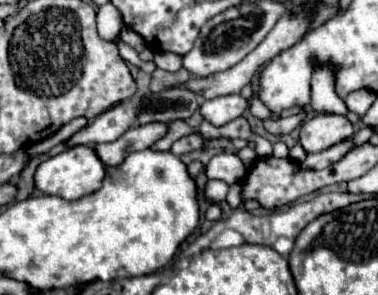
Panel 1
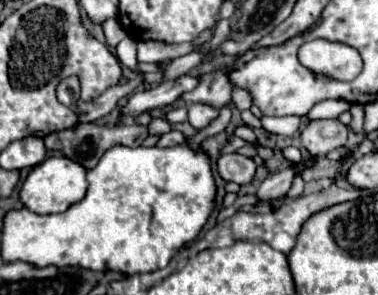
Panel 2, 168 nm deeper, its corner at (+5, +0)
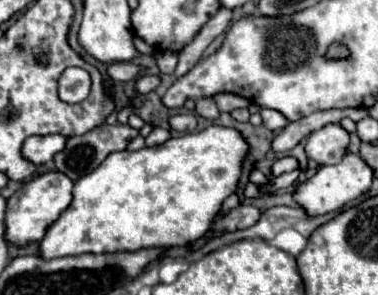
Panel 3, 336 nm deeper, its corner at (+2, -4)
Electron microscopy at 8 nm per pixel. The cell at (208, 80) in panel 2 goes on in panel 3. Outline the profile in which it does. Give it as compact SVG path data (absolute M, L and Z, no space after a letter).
M203 97L203 99L197 99L197 107L195 107L197 115L209 119L209 121L215 121L219 117L219 109L217 109L217 103L213 101L213 97Z

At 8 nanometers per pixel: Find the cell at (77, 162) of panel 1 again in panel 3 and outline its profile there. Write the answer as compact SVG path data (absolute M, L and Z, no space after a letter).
M47 171L23 183L7 201L5 239L17 245L39 241L45 235L47 227L69 207L71 199L73 199L73 181L67 179L67 175L63 175L61 171Z

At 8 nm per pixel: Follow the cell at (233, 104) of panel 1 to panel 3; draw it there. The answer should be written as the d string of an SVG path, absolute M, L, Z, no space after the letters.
M187 113L187 115L175 115L169 119L169 125L177 131L183 131L183 133L193 133L197 129L197 117L193 113Z

